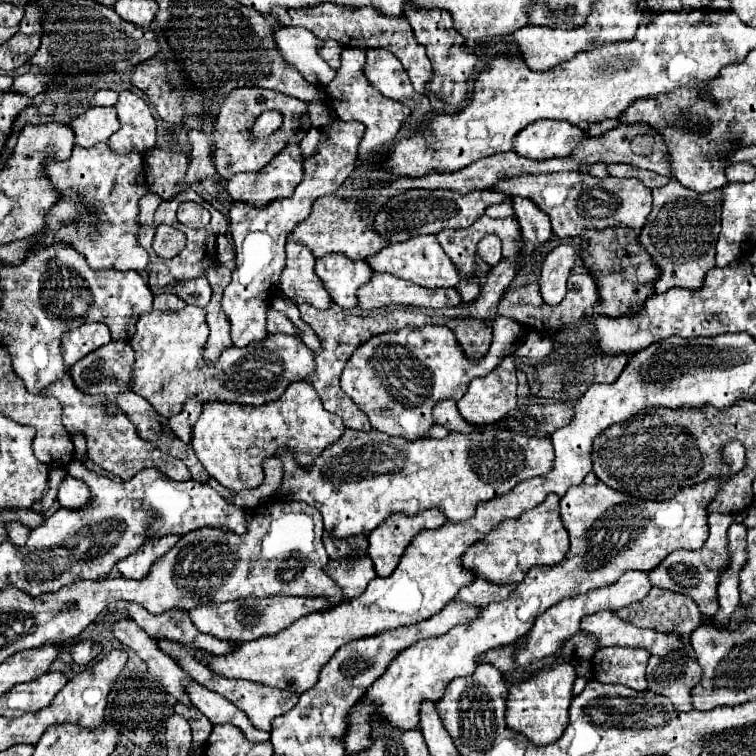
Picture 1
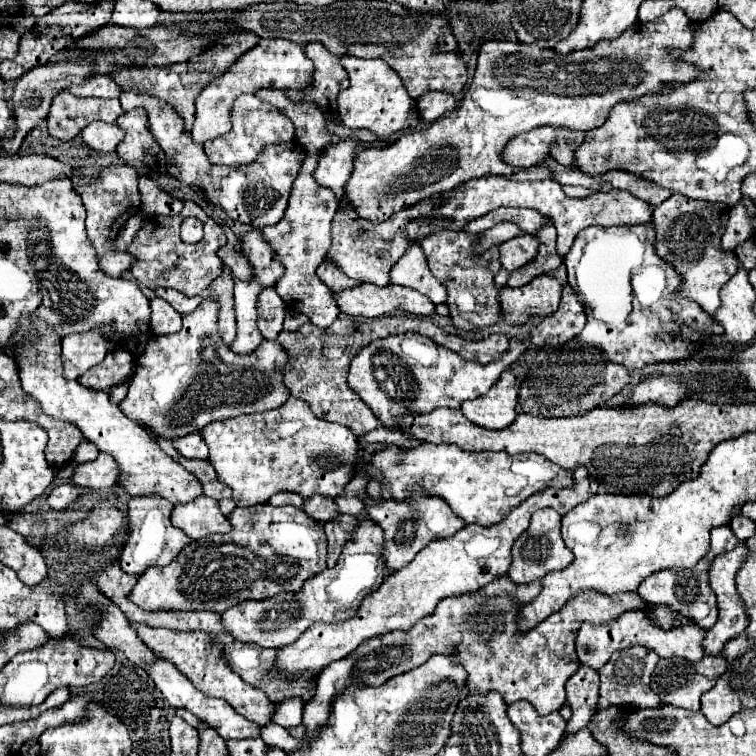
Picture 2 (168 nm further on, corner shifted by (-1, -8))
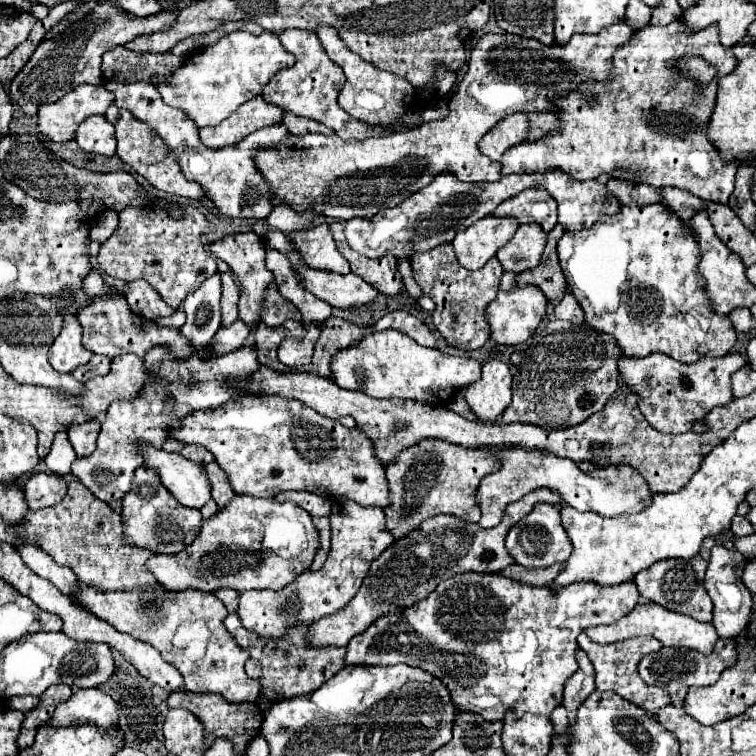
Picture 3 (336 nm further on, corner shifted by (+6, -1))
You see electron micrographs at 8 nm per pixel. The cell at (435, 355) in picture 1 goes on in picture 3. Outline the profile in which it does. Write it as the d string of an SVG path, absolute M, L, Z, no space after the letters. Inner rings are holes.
M386 329L364 337L332 357L334 381L342 389L358 389L372 397L400 397L418 403L446 405L458 389L472 385L480 377L480 363L468 357L454 357L432 347L418 345L412 337L396 329Z

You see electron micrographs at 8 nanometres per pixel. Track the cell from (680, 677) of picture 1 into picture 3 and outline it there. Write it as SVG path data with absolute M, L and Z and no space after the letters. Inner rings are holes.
M718 639L712 653L710 655L702 655L702 653L696 653L696 651L690 651L690 649L672 649L672 647L662 647L658 653L652 653L652 655L646 655L642 661L640 661L640 667L638 667L638 673L642 677L642 681L646 681L648 685L654 685L654 687L662 687L664 691L670 693L672 697L672 703L674 705L682 705L684 699L686 699L686 693L690 687L706 687L706 685L712 685L718 681L720 673L734 665L736 661L736 651L734 651L734 641L732 639Z

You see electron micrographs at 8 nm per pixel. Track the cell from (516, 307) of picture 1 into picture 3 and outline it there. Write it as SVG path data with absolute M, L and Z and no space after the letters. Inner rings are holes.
M570 291L564 293L564 297L556 303L554 311L548 315L550 319L564 319L564 321L570 321L574 325L580 325L584 323L584 313L578 305L578 301L574 299L574 295Z

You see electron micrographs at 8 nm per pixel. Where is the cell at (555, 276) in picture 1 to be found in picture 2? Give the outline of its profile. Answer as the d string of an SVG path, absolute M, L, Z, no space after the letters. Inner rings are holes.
M537 276L521 288L501 288L499 302L505 322L523 326L531 316L549 316L557 310L561 298L561 284L553 276Z

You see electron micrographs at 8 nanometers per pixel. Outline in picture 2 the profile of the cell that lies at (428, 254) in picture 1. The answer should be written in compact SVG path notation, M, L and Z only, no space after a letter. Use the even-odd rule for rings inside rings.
M411 244L401 256L401 260L391 268L391 282L417 290L419 294L427 296L433 304L443 304L447 296L445 286L433 280L433 274L425 264L425 254L421 254L419 244Z

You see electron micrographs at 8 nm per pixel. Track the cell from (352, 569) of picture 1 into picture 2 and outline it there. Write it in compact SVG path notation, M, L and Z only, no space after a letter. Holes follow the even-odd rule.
M357 516L359 526L353 538L343 546L343 552L333 568L305 580L299 594L277 594L269 600L243 600L223 612L223 624L241 642L255 642L263 648L281 648L293 644L307 628L317 622L343 622L355 616L365 596L375 592L383 582L387 568L383 558L383 530L369 518Z

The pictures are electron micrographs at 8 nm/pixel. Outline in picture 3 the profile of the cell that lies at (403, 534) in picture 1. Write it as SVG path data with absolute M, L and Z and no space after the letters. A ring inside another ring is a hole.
M420 441L386 467L390 483L390 505L384 507L386 529L394 539L406 537L422 521L436 515L454 515L470 523L478 523L480 507L474 499L480 479L494 471L498 461L486 449L464 449L446 441Z

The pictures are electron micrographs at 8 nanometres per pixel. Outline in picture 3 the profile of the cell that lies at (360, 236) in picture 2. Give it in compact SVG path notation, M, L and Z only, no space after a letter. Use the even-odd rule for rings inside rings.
M340 221L330 223L330 231L334 235L340 255L350 263L352 273L364 277L370 285L374 285L384 295L398 295L402 291L402 277L396 269L396 257L392 253L386 253L386 257L372 261L370 257L356 253L348 245L348 241L344 237L344 225Z

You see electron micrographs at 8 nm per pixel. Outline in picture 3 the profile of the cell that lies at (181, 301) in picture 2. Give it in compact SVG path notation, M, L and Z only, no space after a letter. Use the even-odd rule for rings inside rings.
M144 279L130 281L128 287L124 289L124 297L136 315L146 317L150 321L156 317L168 317L174 313L174 309L166 305L162 297L158 297L158 291L152 285L148 285L148 281Z

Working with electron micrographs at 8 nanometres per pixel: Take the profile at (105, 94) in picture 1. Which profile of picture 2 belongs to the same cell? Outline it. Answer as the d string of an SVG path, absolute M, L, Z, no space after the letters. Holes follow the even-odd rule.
M61 92L51 104L51 136L63 142L71 142L91 122L115 122L121 114L123 108L117 98L83 98L73 96L69 92Z

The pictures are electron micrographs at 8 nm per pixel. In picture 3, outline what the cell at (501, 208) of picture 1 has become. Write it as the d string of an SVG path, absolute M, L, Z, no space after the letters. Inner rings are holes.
M488 215L476 221L460 231L452 241L458 263L470 271L484 267L484 263L512 239L516 229L518 223L514 219L498 219Z

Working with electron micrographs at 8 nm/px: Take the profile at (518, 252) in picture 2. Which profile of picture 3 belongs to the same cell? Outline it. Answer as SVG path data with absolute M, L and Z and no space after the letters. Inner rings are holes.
M528 223L518 227L514 237L502 249L498 249L496 257L504 271L520 273L540 263L544 245L546 245L546 233L540 229L540 225Z

